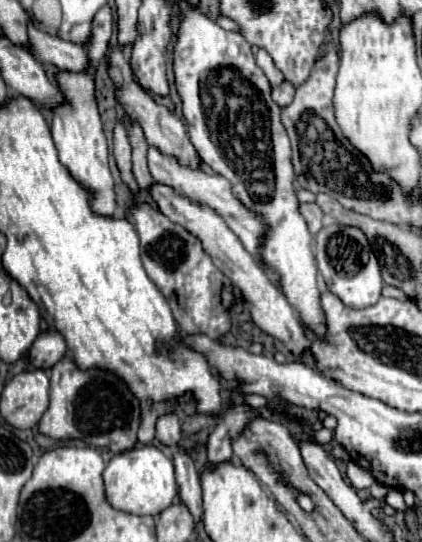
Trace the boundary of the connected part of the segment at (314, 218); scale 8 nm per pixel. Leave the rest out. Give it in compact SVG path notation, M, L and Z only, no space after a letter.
M299 203L299 211L307 221L309 233L315 237L323 227L323 223L321 223L323 221L323 211L315 203Z

